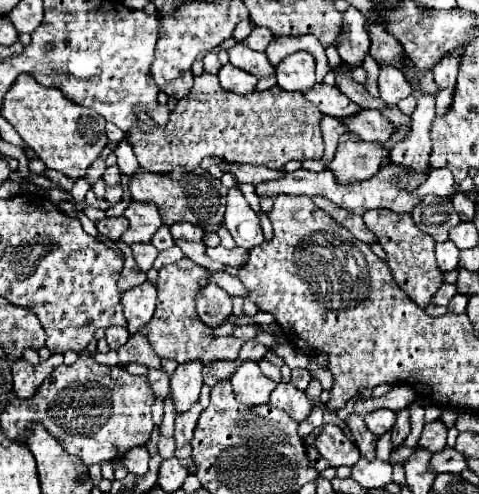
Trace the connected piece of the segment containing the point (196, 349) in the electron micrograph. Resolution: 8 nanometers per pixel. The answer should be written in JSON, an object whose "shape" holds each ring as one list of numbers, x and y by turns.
{"shape":[[188,257,172,265,166,265,164,269,158,271,156,313,150,319,150,323,140,327,140,333,148,337,148,341,152,343,152,351,156,351,156,355,174,359,178,363,192,359,200,359,202,363,214,363,214,361,232,361,238,357,242,341,234,337,218,337,218,339,212,337,210,329,196,315,194,295,206,283,208,283,206,269,196,265]]}

